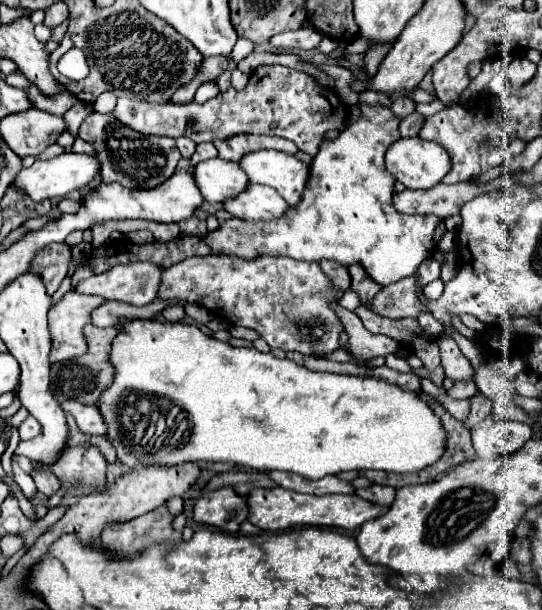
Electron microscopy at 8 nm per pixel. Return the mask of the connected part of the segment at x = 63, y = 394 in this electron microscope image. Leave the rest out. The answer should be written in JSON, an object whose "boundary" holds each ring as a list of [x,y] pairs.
{"boundary":[[[92,324],[84,326],[84,338],[88,342],[88,352],[84,356],[56,362],[50,366],[50,392],[58,402],[64,400],[80,400],[82,404],[96,404],[100,392],[112,382],[112,366],[108,362],[108,348],[112,338],[116,336],[116,328],[96,328]]]}

